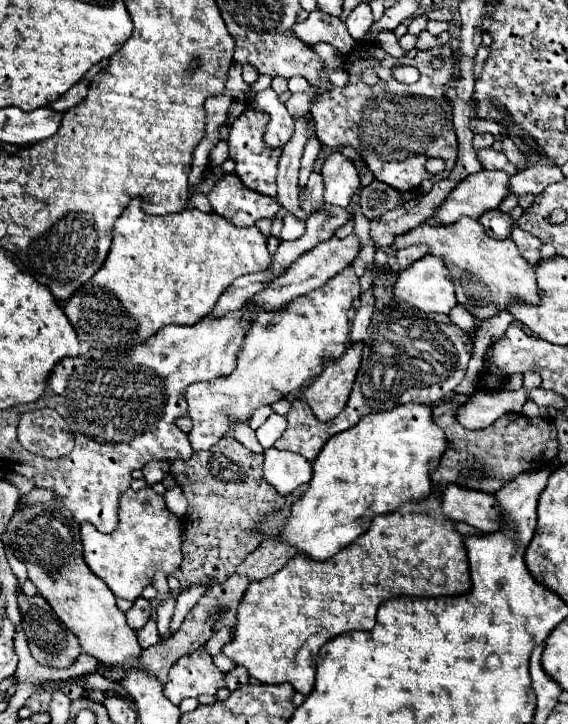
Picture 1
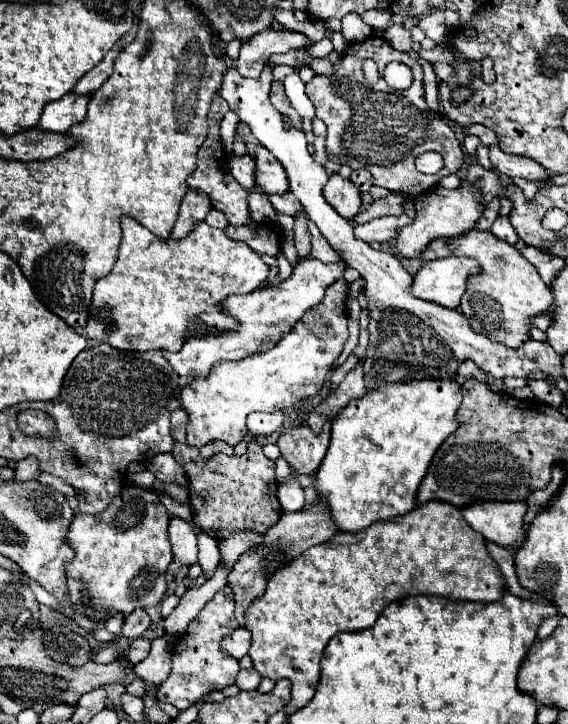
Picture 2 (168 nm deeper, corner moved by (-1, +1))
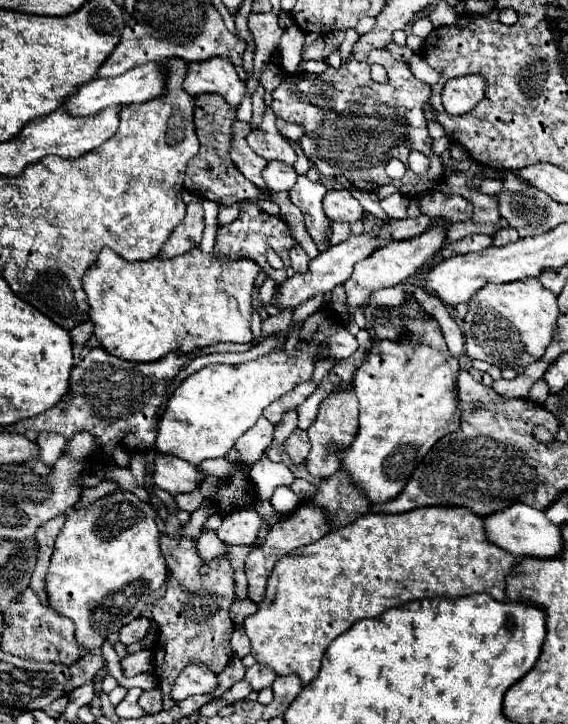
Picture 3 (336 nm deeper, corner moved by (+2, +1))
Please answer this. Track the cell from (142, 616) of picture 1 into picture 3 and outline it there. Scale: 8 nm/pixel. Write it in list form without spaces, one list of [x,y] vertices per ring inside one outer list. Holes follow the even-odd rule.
[[[139,616],[139,618],[135,618],[133,622],[129,622],[129,624],[125,624],[121,630],[119,630],[119,640],[127,646],[127,644],[133,644],[133,642],[139,642],[145,634],[147,634],[147,630],[149,630],[149,620],[147,618],[143,618],[143,616]]]

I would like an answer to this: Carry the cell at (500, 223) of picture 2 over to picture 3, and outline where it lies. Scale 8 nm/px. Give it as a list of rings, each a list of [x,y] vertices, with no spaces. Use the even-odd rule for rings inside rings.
[[[501,228],[501,230],[497,230],[497,234],[493,236],[493,244],[495,244],[495,246],[505,246],[505,244],[517,242],[517,240],[519,240],[519,236],[517,236],[517,230],[513,230],[513,228]]]

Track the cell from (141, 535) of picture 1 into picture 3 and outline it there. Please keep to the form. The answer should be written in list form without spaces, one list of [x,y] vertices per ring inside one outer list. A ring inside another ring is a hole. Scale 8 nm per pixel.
[[[129,492],[105,496],[91,506],[67,514],[65,526],[55,540],[51,566],[47,570],[47,594],[49,606],[57,614],[73,618],[79,646],[101,646],[111,632],[117,632],[121,626],[137,618],[151,596],[165,584],[167,564],[159,548],[159,528],[155,520],[157,510],[147,502],[131,500]]]

